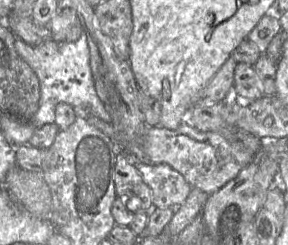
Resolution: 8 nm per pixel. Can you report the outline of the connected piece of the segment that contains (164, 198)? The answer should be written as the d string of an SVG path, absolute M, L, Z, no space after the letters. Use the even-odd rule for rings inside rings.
M135 163L143 181L152 191L153 206L158 209L178 208L193 189L184 177L166 164Z

